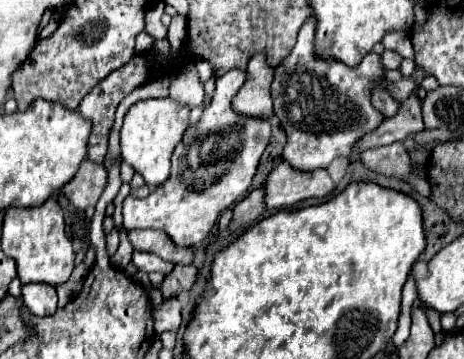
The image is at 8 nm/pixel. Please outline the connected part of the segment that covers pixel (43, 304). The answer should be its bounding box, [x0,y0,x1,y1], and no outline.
[22,284,58,316]

